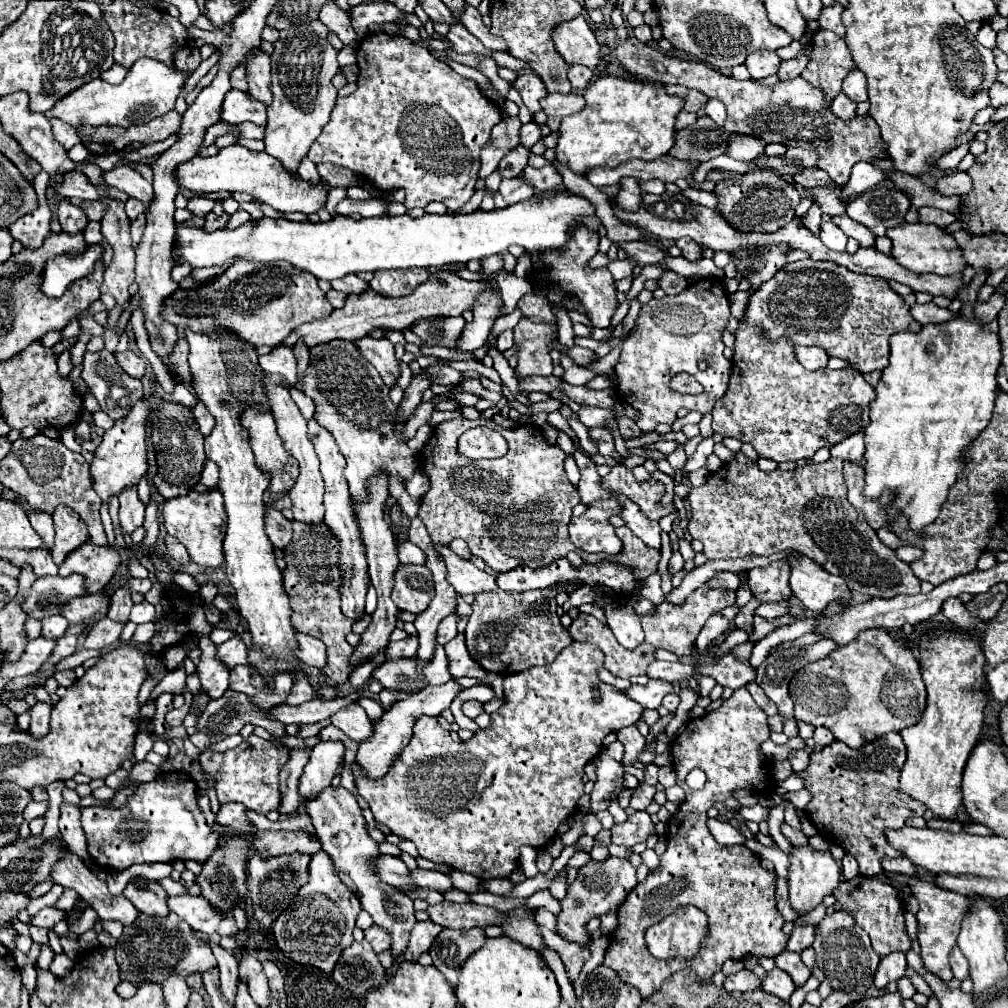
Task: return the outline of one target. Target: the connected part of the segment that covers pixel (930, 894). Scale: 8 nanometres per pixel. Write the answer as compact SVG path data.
M914 878L914 880L920 882L920 886L916 886L916 892L914 892L914 888L910 888L910 890L916 896L916 900L920 902L916 922L918 922L918 942L920 942L920 948L922 948L920 956L922 956L924 968L928 972L936 974L942 982L950 982L954 976L952 976L952 970L950 970L950 964L948 964L948 956L950 956L950 950L956 946L956 938L958 938L958 932L960 932L962 918L970 908L970 898L966 898L962 894L956 894L956 892L936 888L932 882L926 882L926 880L920 880L920 878Z

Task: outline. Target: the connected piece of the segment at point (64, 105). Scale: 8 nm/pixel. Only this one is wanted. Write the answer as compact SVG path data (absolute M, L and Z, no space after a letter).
M140 58L140 60L136 60L136 64L132 64L132 68L128 70L128 76L124 78L122 84L114 86L100 78L92 80L92 82L84 84L84 88L78 88L76 92L72 92L72 96L58 100L56 108L52 108L48 112L48 116L56 116L56 118L72 124L74 128L80 124L92 124L92 126L110 124L110 126L122 126L122 128L128 128L134 124L144 124L158 116L164 116L166 112L170 112L174 108L176 98L180 96L180 92L186 86L186 80L188 80L188 74L178 68L166 66L152 58Z

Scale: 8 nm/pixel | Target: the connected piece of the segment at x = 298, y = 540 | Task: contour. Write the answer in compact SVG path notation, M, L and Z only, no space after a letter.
M292 522L292 540L284 548L286 568L282 570L284 590L290 598L292 608L292 624L296 630L302 630L326 644L326 664L322 674L326 674L336 684L344 684L352 672L348 668L348 656L352 656L354 648L346 642L346 634L352 628L352 620L348 620L340 610L340 570L338 570L338 546L332 542L332 534L328 534L326 524L300 524Z

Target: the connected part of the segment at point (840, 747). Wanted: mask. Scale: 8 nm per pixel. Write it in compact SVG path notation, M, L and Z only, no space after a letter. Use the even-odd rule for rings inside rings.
M888 732L862 748L850 748L840 740L824 746L820 752L810 754L810 764L798 776L804 780L804 788L812 792L812 800L804 812L816 826L818 834L830 842L840 844L860 864L860 874L884 880L880 860L902 858L892 850L884 832L888 828L902 828L908 816L922 816L924 804L912 796L900 792L898 776L906 762L906 744L900 732Z

